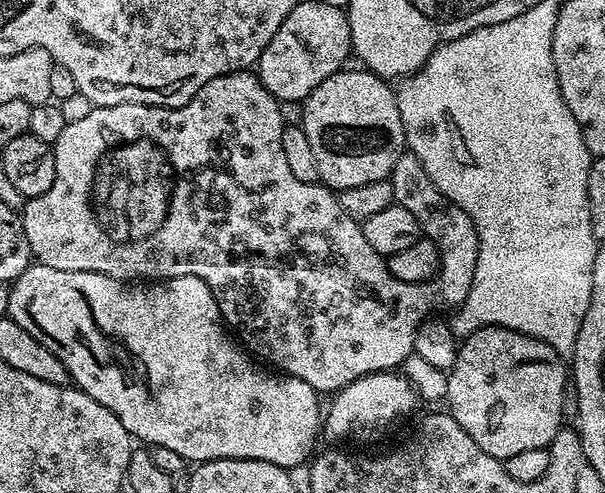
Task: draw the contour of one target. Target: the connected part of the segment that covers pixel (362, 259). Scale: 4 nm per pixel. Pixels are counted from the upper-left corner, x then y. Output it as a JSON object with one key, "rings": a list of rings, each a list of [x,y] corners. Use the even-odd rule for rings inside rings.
{"rings":[[[251,70],[230,72],[224,76],[213,78],[209,82],[205,82],[205,86],[201,86],[201,90],[197,90],[197,94],[193,94],[193,98],[190,102],[180,108],[154,108],[152,104],[118,104],[117,106],[105,106],[104,108],[98,106],[92,107],[91,112],[86,114],[85,118],[69,121],[65,126],[65,130],[61,130],[61,138],[57,138],[57,142],[53,145],[55,150],[53,186],[49,186],[49,190],[45,190],[45,194],[32,196],[24,203],[21,209],[23,229],[25,230],[25,238],[31,247],[32,257],[34,257],[38,263],[44,264],[45,266],[53,266],[53,270],[96,272],[97,274],[105,274],[109,278],[122,280],[124,282],[155,282],[160,280],[171,280],[175,276],[196,276],[197,278],[201,278],[201,282],[205,282],[205,286],[209,286],[209,290],[213,290],[213,298],[217,302],[219,314],[223,318],[224,325],[242,341],[248,353],[254,354],[260,361],[268,360],[268,362],[272,364],[268,365],[270,365],[272,369],[278,370],[280,373],[292,376],[293,378],[301,378],[301,382],[309,382],[309,386],[313,386],[316,392],[320,394],[326,394],[326,392],[328,392],[328,394],[334,394],[338,392],[340,388],[345,387],[349,382],[353,382],[362,376],[367,376],[371,372],[389,372],[398,369],[403,361],[414,353],[415,335],[419,327],[423,325],[423,321],[428,319],[432,314],[443,314],[446,308],[448,308],[448,310],[454,310],[465,302],[465,298],[469,294],[469,286],[473,286],[473,270],[475,269],[475,265],[471,262],[467,262],[467,264],[440,263],[439,271],[435,273],[435,279],[428,280],[426,284],[406,284],[394,278],[392,272],[388,269],[386,259],[377,254],[377,252],[373,250],[373,246],[370,246],[369,242],[366,241],[362,225],[357,220],[351,218],[349,214],[345,213],[345,210],[341,209],[338,195],[322,183],[301,183],[300,180],[294,177],[293,170],[290,169],[289,162],[286,161],[285,150],[281,150],[281,138],[283,136],[285,121],[283,121],[283,112],[279,108],[282,108],[280,101],[276,100],[273,94],[269,94],[269,90],[266,86],[259,81],[258,75]],[[411,296],[419,296],[420,304],[411,304]]]}

